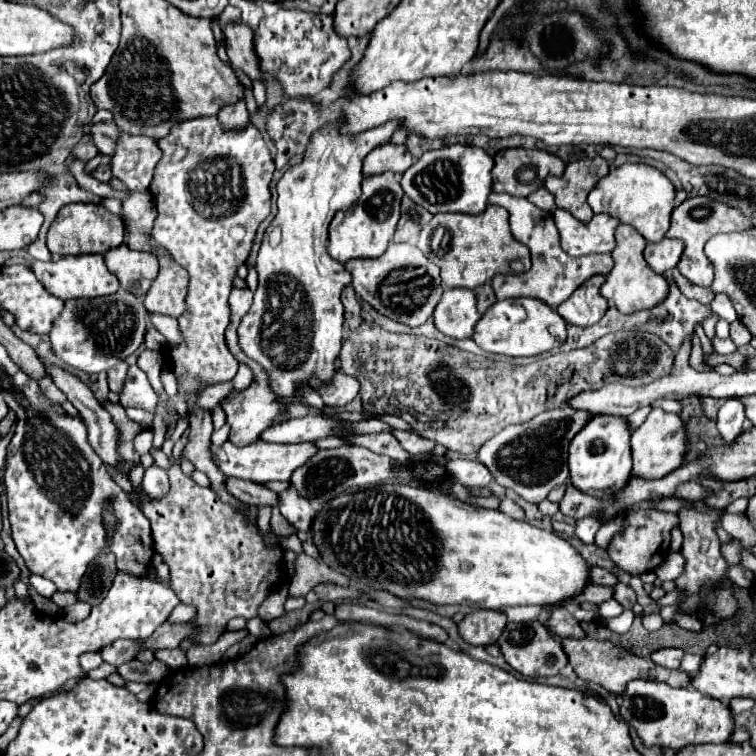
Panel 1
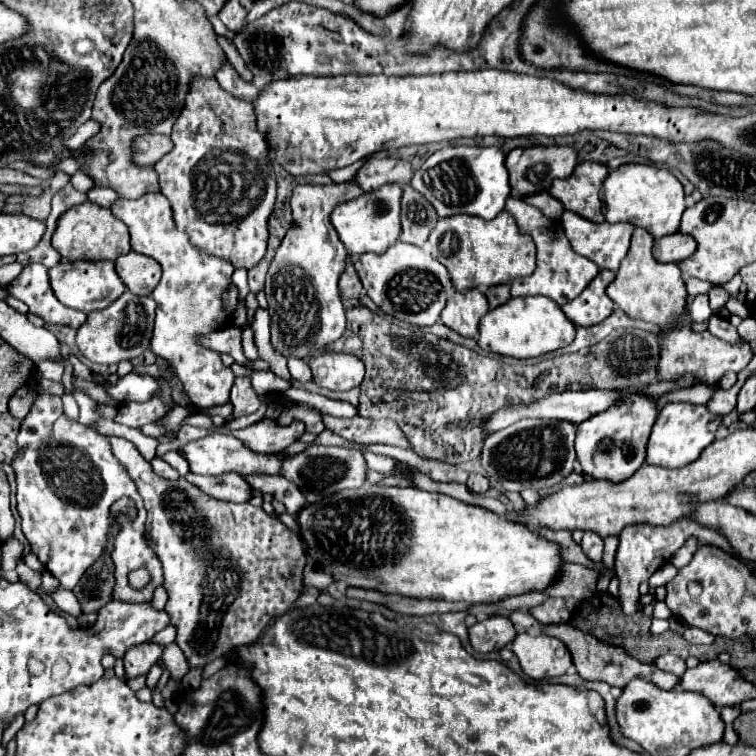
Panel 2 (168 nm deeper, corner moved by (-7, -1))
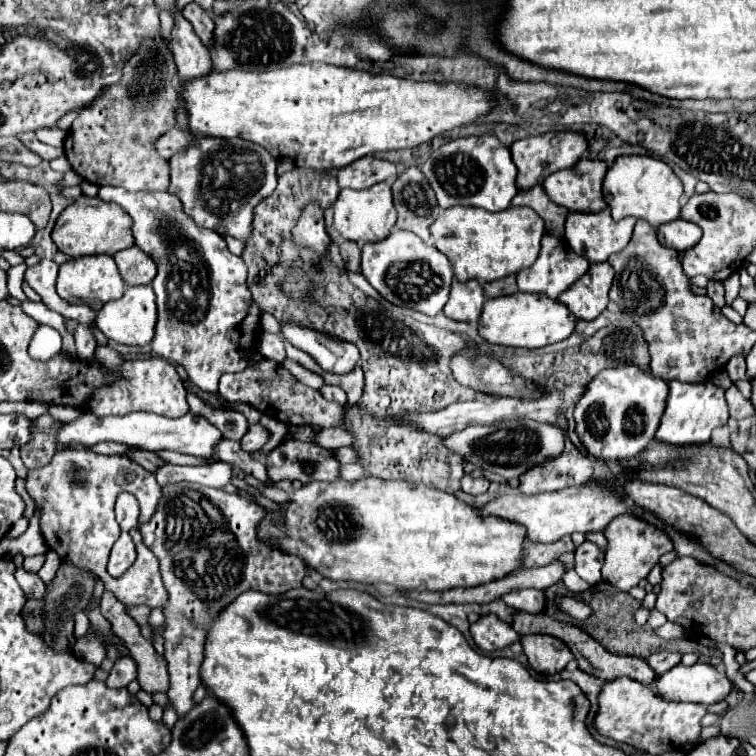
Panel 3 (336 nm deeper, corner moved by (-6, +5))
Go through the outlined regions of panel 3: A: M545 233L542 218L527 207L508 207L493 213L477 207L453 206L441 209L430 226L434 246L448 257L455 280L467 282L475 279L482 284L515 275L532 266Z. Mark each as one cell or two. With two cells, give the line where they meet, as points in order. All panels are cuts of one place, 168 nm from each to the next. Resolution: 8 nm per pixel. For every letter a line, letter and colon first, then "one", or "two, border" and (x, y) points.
A: one

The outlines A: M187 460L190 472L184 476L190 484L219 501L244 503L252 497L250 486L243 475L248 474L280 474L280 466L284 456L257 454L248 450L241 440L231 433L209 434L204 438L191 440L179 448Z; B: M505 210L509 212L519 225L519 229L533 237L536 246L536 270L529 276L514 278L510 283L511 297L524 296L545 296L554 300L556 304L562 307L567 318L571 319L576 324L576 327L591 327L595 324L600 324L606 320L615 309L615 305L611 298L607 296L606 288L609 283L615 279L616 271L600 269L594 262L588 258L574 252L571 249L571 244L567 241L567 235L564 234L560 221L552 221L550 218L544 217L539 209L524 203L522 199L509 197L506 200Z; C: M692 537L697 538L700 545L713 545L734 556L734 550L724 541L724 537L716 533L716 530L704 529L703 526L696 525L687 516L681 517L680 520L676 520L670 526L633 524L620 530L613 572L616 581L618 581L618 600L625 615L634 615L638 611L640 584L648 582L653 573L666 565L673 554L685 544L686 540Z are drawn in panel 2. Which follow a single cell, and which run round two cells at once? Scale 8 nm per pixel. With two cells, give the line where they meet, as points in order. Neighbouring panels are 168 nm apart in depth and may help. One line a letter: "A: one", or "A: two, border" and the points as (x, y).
A: two, border (190, 472), (217, 474), (230, 471), (242, 475)
B: two, border (600, 269), (578, 294), (561, 306)
C: one

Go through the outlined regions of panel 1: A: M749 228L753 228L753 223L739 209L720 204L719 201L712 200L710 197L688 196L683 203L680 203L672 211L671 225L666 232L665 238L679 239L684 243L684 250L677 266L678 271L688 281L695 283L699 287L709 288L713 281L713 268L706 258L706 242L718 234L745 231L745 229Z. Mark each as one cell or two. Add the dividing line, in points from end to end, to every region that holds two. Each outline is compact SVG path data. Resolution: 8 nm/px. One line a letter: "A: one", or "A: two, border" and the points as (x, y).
A: one

